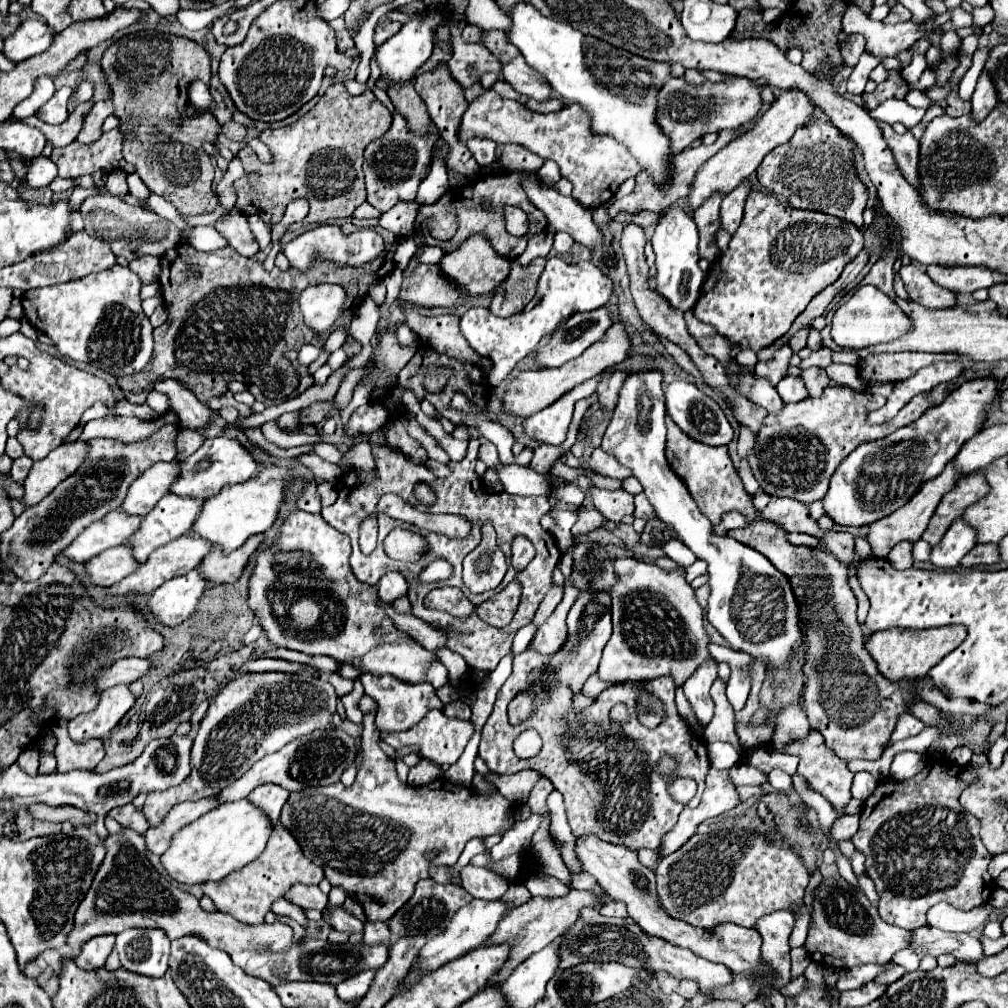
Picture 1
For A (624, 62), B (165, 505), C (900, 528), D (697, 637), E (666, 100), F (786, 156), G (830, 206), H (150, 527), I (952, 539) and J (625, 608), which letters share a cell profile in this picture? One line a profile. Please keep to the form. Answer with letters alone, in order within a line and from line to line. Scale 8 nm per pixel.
A
B H
C
D J
E
F G
I

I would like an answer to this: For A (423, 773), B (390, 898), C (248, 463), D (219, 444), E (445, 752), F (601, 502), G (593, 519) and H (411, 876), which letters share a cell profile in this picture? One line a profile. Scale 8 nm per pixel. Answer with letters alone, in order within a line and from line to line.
A
B H
C D
E
F
G

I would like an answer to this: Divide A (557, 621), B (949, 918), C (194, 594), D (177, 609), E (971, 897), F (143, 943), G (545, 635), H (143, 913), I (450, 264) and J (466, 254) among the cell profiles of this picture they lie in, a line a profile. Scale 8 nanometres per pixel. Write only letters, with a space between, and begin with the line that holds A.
A G
B
C D
E
F
H
I J

